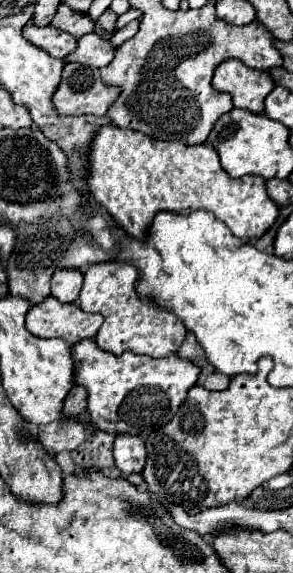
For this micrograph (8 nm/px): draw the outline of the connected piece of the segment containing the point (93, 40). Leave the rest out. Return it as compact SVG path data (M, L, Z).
M89 33L89 35L83 35L79 39L79 45L77 49L65 59L67 63L69 61L79 61L83 65L89 65L89 67L105 67L111 59L115 57L115 47L111 43L109 37L101 37L97 33Z

